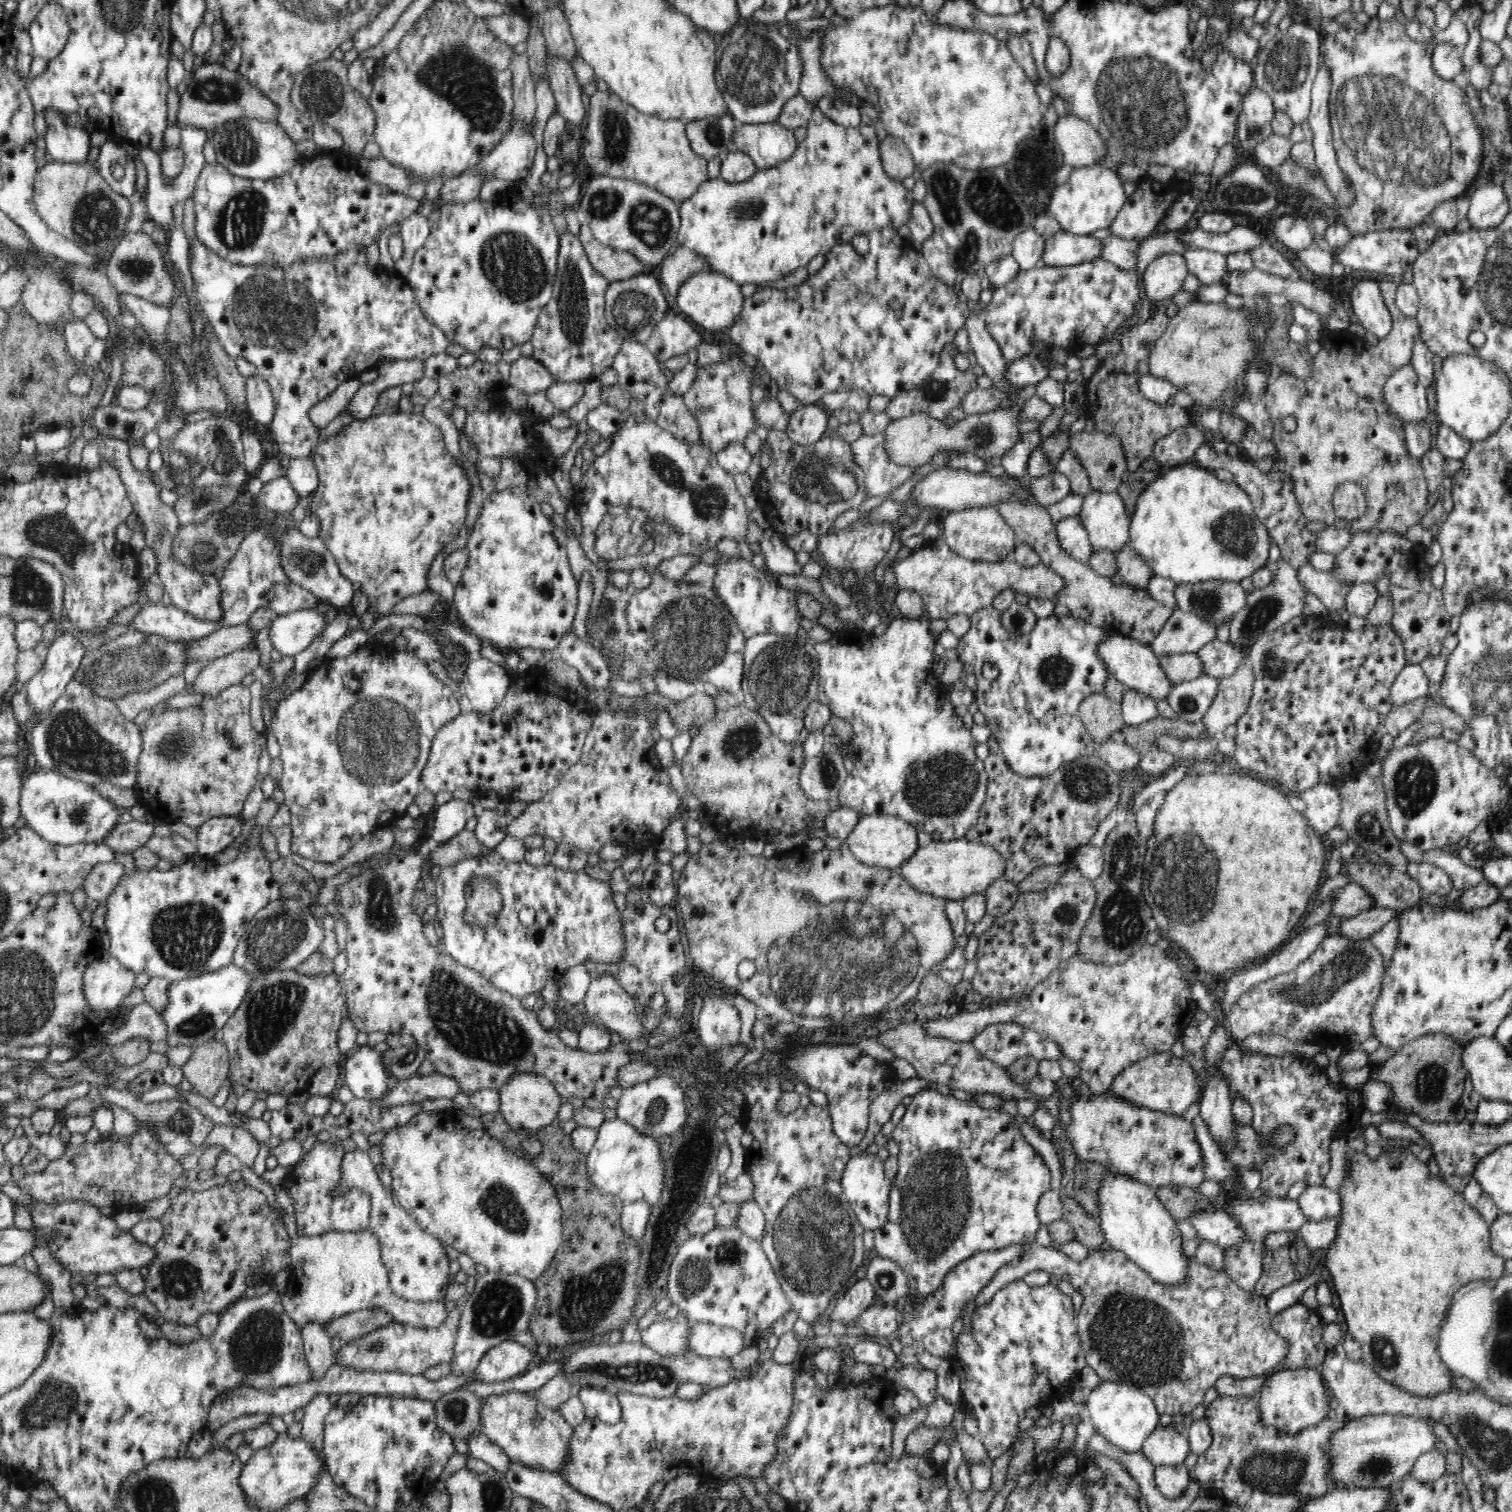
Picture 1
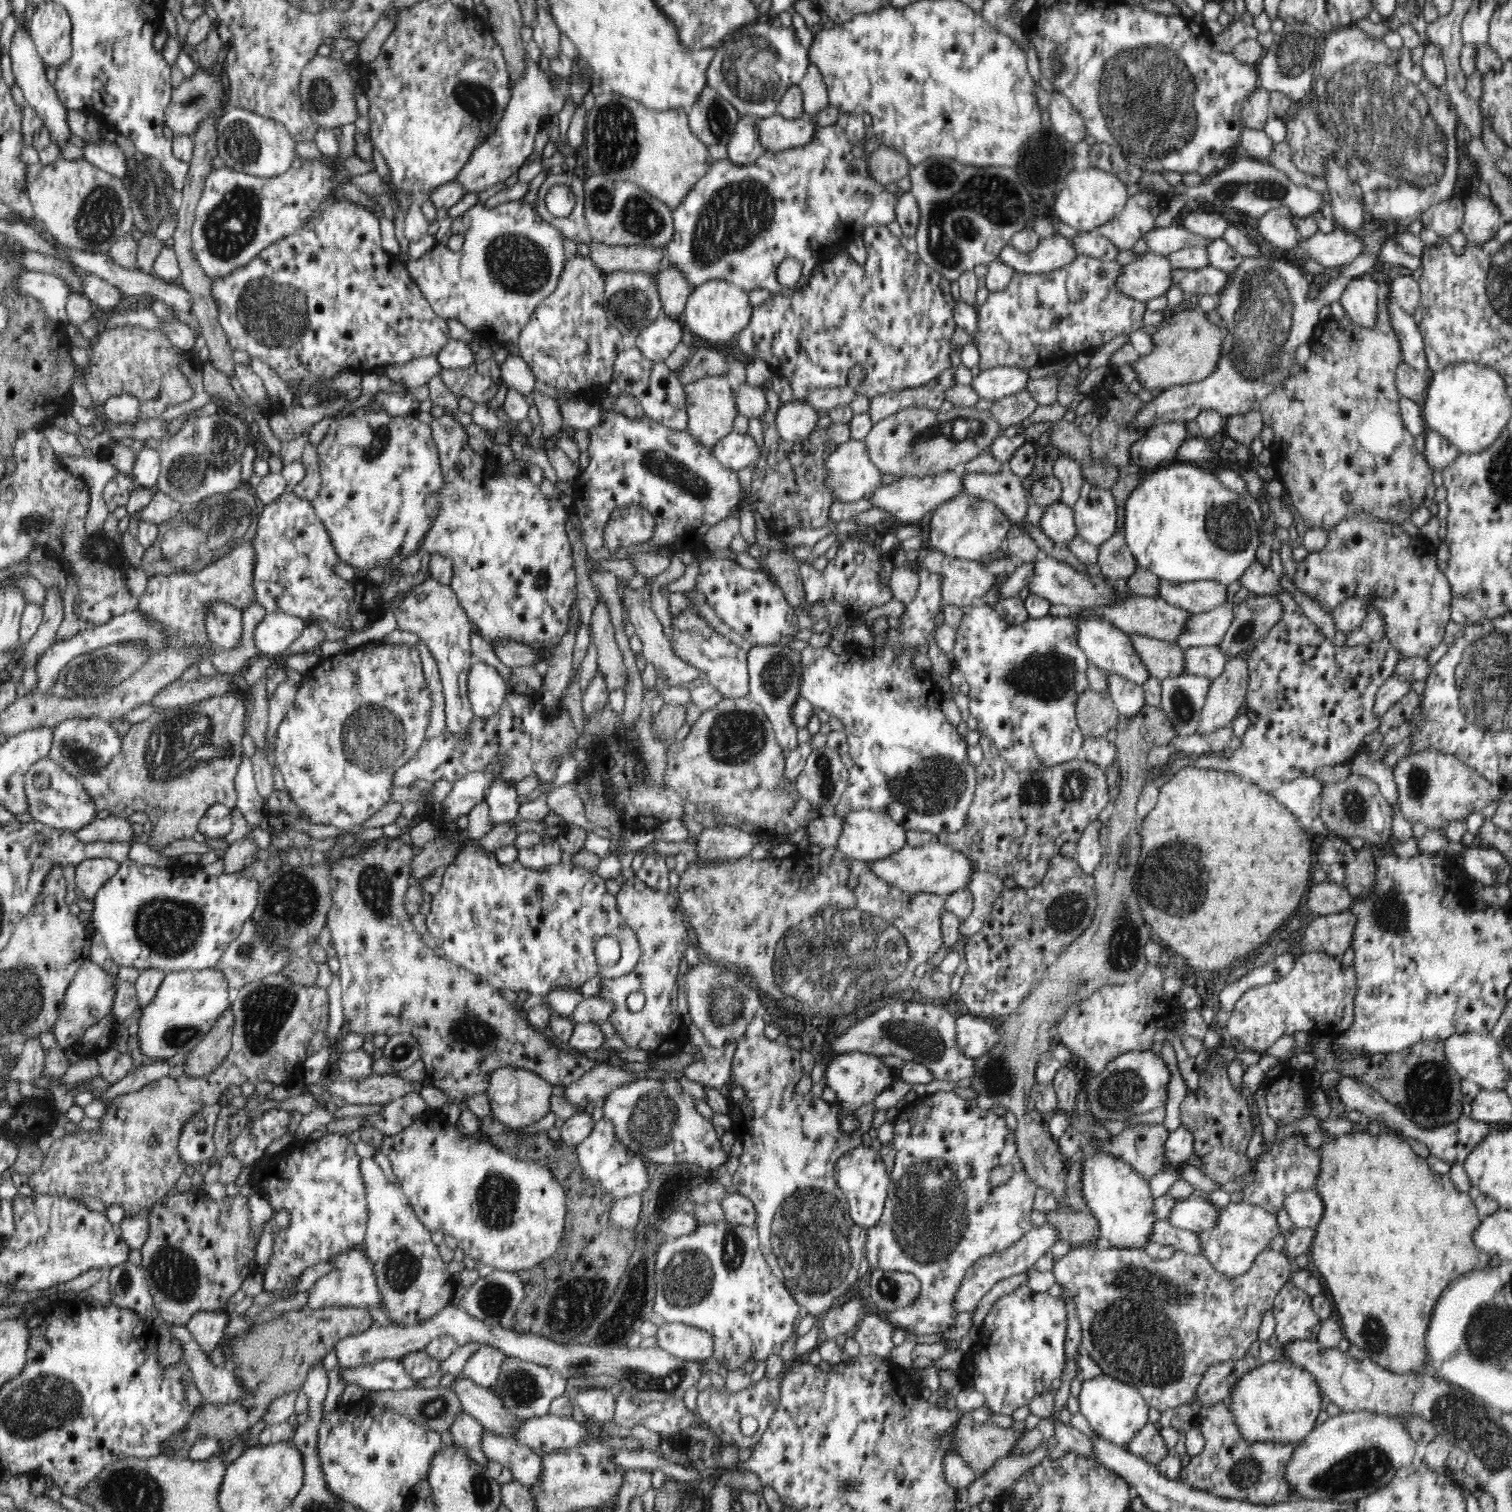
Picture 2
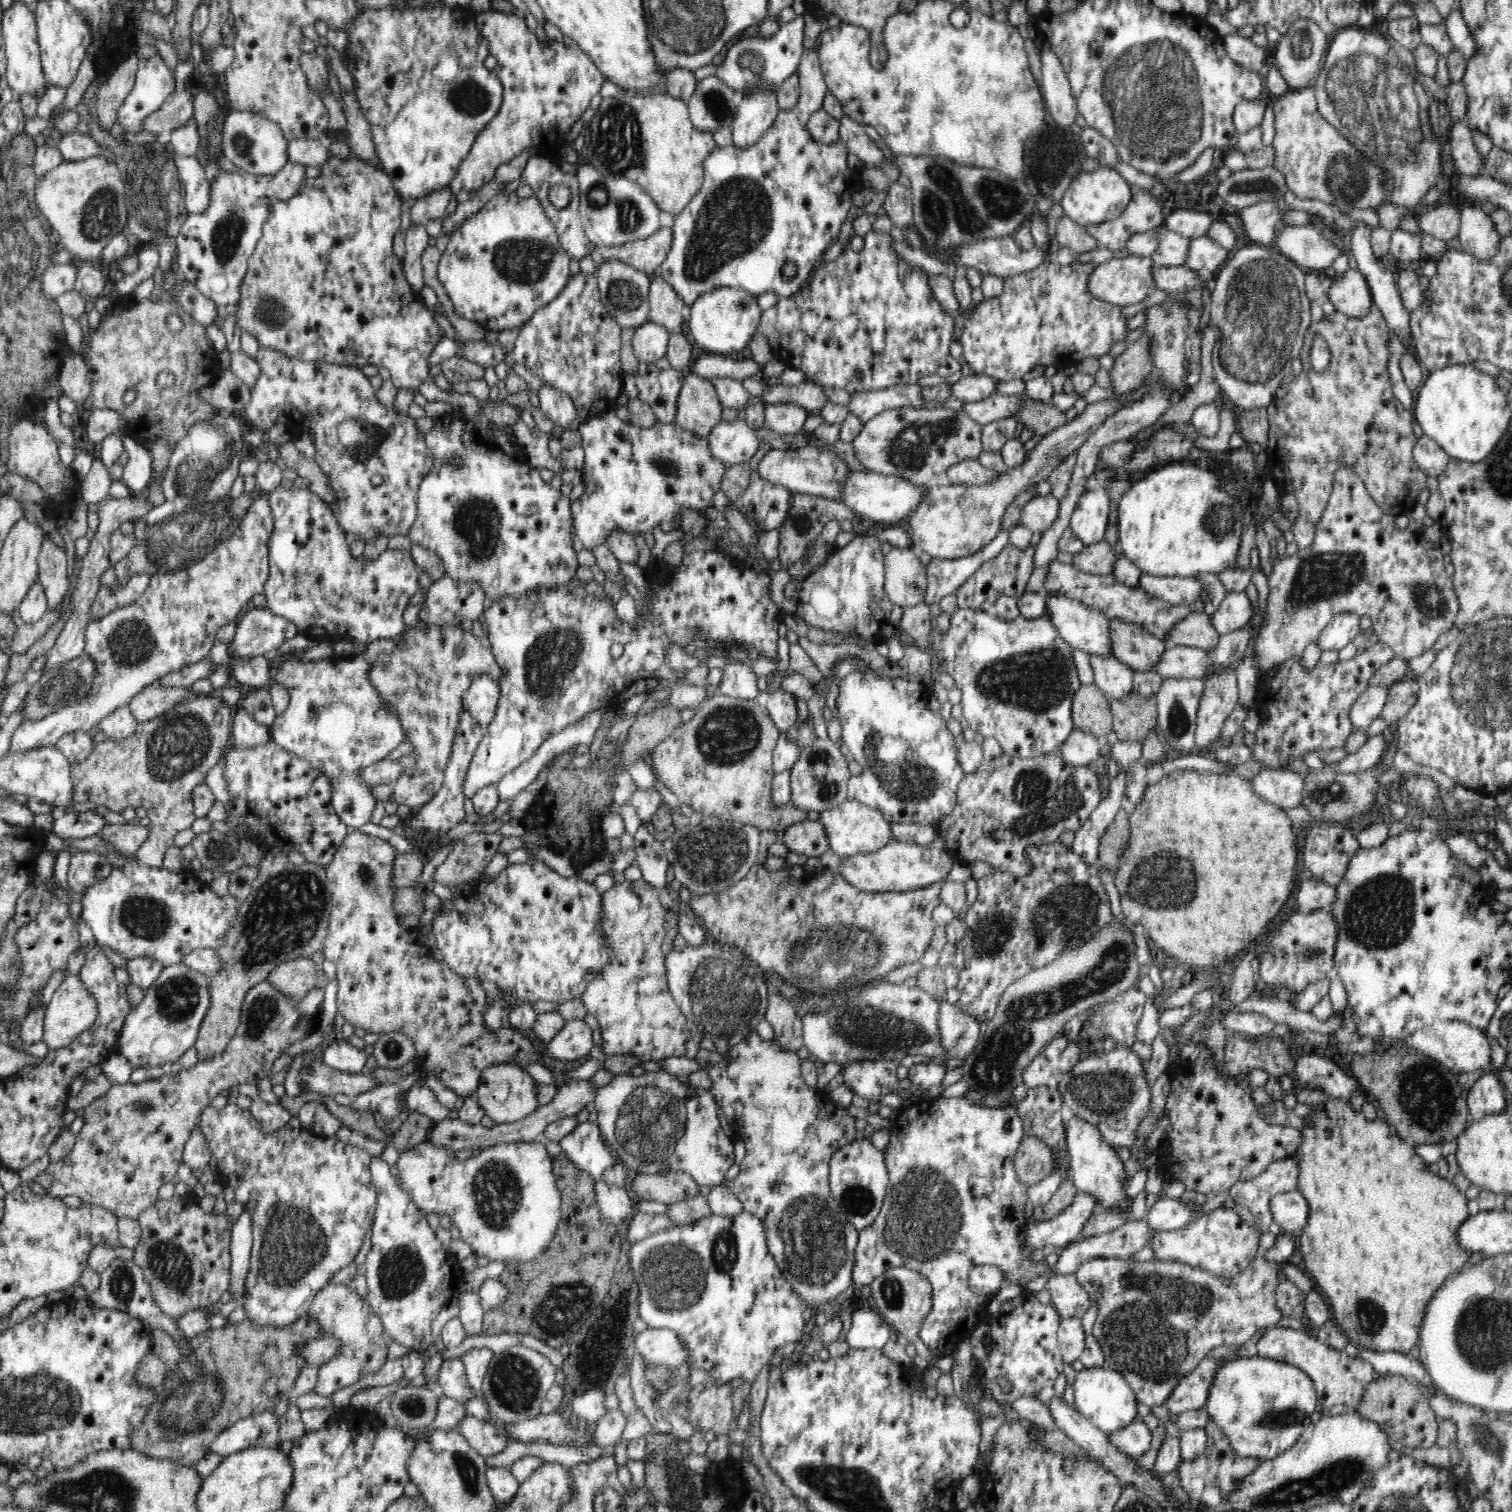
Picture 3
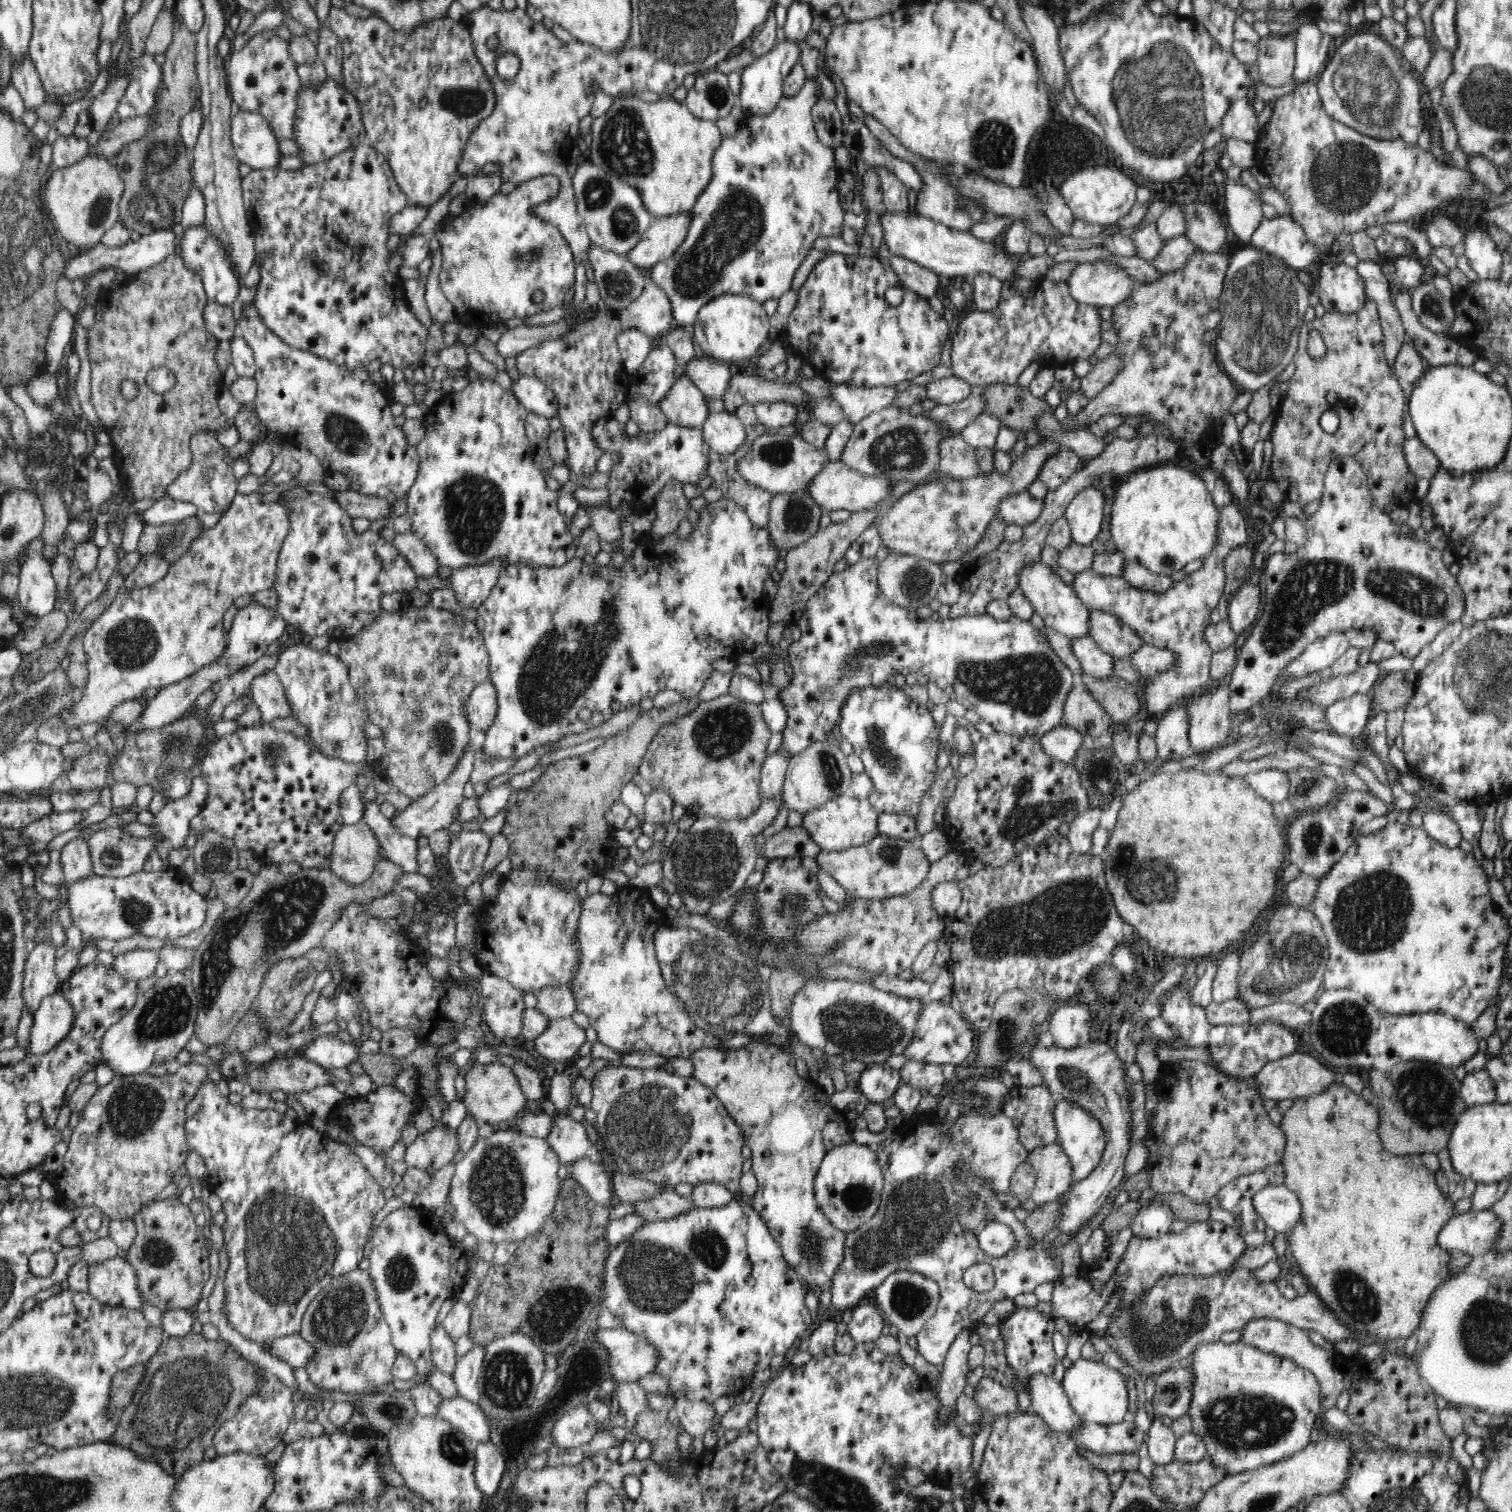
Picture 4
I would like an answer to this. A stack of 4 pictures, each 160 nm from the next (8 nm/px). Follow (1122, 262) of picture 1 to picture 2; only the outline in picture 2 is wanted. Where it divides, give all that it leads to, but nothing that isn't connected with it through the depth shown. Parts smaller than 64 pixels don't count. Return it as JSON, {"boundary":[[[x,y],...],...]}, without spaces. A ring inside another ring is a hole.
{"boundary":[[[1080,231],[1070,240],[1073,242],[1077,255],[1090,256],[1100,261],[1116,261],[1120,252],[1110,240],[1098,235],[1095,231]]]}

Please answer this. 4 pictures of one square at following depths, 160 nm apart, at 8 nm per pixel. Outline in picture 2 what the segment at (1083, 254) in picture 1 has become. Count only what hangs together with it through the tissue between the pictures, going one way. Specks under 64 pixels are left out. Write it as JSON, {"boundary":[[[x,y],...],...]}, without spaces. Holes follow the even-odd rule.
{"boundary":[[[1056,234],[1050,238],[1040,239],[1038,247],[1030,255],[1022,255],[1010,242],[997,260],[1010,266],[1015,273],[1040,274],[1066,267],[1074,263],[1077,256],[1073,242]]]}

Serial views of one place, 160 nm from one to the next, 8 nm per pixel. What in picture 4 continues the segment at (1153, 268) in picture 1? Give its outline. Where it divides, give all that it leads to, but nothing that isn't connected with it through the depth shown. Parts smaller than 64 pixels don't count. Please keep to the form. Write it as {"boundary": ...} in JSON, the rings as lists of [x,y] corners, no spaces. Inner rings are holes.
{"boundary":[[[1094,262],[1079,264],[1078,268],[1067,279],[1071,296],[1077,302],[1082,304],[1090,304],[1096,307],[1116,307],[1118,304],[1124,303],[1130,294],[1138,286],[1137,282],[1132,281],[1126,270],[1121,270],[1115,264],[1107,264],[1107,262]]]}

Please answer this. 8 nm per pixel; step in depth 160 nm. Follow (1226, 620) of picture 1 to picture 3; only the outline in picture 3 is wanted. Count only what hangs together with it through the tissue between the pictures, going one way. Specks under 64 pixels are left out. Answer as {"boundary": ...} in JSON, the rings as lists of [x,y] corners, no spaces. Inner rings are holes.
{"boundary":[[[1143,573],[1138,584],[1152,596],[1174,606],[1192,603],[1197,598],[1193,581],[1189,577],[1163,577]]]}

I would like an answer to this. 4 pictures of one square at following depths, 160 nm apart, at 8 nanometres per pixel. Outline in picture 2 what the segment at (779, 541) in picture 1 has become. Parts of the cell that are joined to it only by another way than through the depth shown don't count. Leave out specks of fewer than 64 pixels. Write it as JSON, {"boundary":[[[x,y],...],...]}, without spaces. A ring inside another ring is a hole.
{"boundary":[[[844,537],[840,540],[838,558],[832,559],[828,566],[820,572],[810,561],[801,561],[799,571],[804,581],[806,589],[806,606],[813,605],[816,601],[832,599],[840,604],[849,617],[861,617],[874,606],[882,606],[893,599],[889,585],[882,585],[878,579],[878,572],[882,569],[882,559],[876,554],[874,548],[870,548],[866,542],[855,537]],[[862,552],[864,560],[862,564],[857,564],[854,556]]]}

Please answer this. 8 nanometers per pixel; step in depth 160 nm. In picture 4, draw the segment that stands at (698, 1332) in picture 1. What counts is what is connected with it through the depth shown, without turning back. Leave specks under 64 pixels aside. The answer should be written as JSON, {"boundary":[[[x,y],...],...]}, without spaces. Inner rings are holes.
{"boundary":[[[624,1327],[612,1330],[597,1328],[594,1336],[610,1352],[609,1372],[615,1383],[638,1381],[658,1366],[656,1347]]]}

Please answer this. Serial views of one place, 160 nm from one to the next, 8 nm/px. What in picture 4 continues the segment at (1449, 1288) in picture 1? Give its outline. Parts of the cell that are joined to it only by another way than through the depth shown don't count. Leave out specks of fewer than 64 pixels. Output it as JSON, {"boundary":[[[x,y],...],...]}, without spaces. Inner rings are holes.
{"boundary":[[[1339,1079],[1328,1086],[1328,1090],[1320,1094],[1299,1097],[1294,1099],[1294,1104],[1283,1114],[1283,1120],[1278,1127],[1286,1135],[1286,1148],[1280,1158],[1284,1165],[1285,1186],[1293,1190],[1302,1204],[1301,1222],[1290,1232],[1289,1244],[1292,1256],[1296,1260],[1296,1270],[1304,1276],[1311,1291],[1324,1301],[1326,1308],[1332,1311],[1338,1321],[1346,1327],[1358,1331],[1362,1337],[1374,1338],[1380,1342],[1393,1342],[1396,1339],[1408,1339],[1419,1328],[1422,1313],[1432,1293],[1449,1279],[1448,1264],[1451,1253],[1440,1248],[1438,1244],[1439,1233],[1442,1228],[1455,1217],[1455,1202],[1448,1199],[1438,1188],[1436,1177],[1430,1169],[1424,1166],[1418,1154],[1392,1156],[1386,1154],[1378,1136],[1378,1107],[1376,1104],[1368,1104],[1360,1095],[1348,1089]]]}

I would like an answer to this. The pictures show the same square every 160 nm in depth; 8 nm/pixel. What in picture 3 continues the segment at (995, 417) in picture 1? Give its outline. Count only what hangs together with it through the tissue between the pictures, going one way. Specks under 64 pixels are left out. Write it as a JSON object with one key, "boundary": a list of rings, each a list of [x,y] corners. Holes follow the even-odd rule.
{"boundary":[[[900,407],[880,412],[863,423],[860,434],[853,440],[856,458],[868,471],[885,475],[899,476],[914,485],[930,486],[938,484],[938,476],[942,476],[952,464],[960,460],[978,459],[983,451],[982,425],[976,423],[964,409],[952,408],[927,409],[922,407]]]}

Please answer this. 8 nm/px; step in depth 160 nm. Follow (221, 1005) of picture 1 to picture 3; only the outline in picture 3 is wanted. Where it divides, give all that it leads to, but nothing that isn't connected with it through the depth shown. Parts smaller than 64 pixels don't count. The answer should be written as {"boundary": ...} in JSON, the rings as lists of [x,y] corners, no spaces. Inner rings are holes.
{"boundary":[[[186,964],[164,967],[160,976],[143,991],[142,1002],[126,1016],[115,1048],[142,1073],[157,1065],[166,1067],[195,1046],[210,1002],[207,975]]]}

